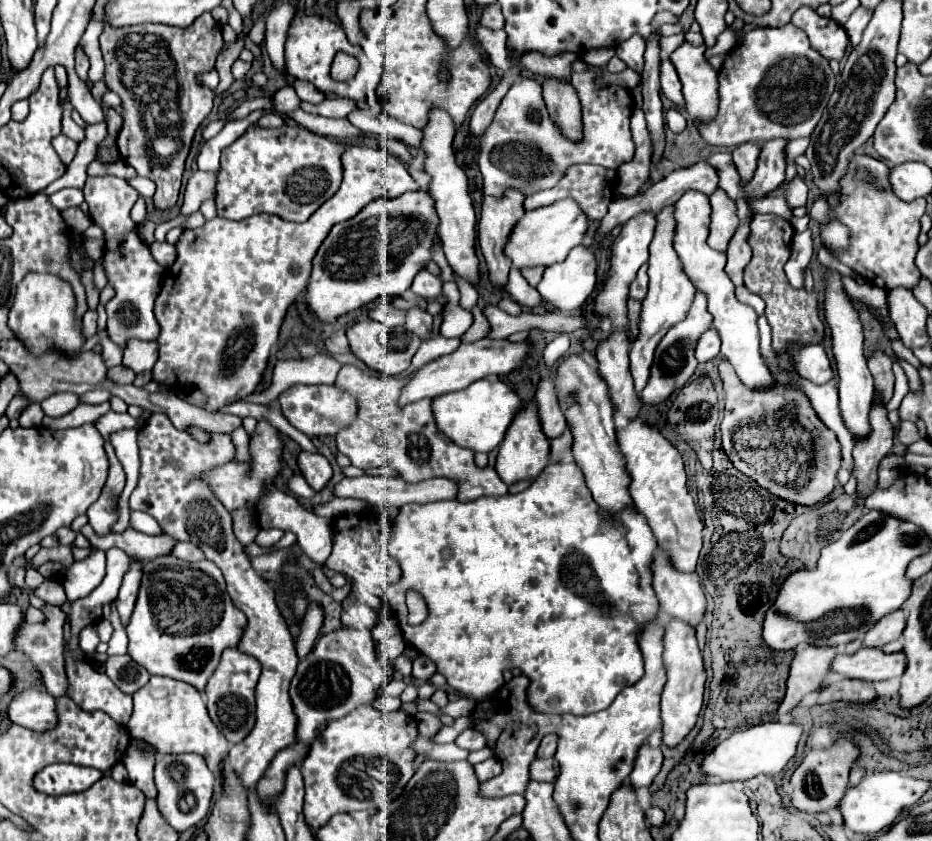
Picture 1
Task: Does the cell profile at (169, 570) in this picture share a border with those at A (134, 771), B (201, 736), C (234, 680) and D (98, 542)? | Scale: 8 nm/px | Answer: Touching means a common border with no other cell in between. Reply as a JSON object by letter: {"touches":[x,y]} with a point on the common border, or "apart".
{"A":"apart","B":{"touches":[179,680]},"C":{"touches":[217,666]},"D":{"touches":[156,557]}}

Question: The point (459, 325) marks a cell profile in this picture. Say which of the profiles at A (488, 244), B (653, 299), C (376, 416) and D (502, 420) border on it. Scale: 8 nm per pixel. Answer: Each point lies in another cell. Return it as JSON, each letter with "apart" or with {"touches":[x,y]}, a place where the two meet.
{"A":"apart","B":"apart","C":"apart","D":"apart"}

